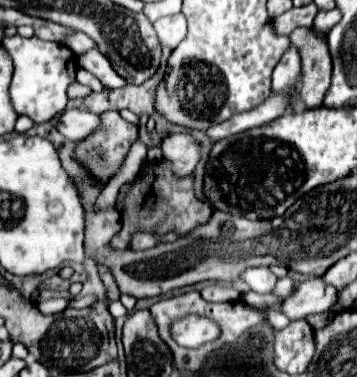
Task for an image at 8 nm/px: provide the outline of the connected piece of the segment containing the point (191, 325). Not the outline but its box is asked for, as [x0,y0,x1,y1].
[170,316,220,348]

